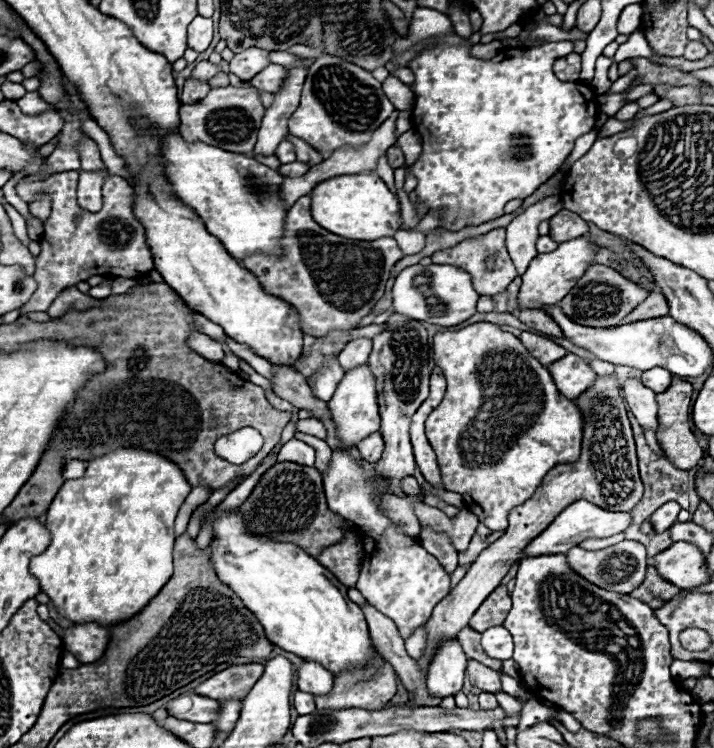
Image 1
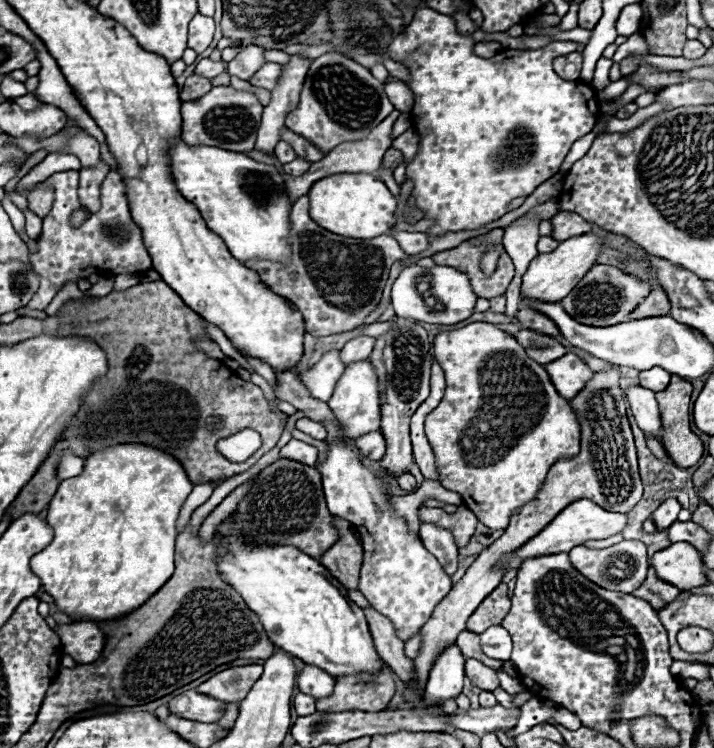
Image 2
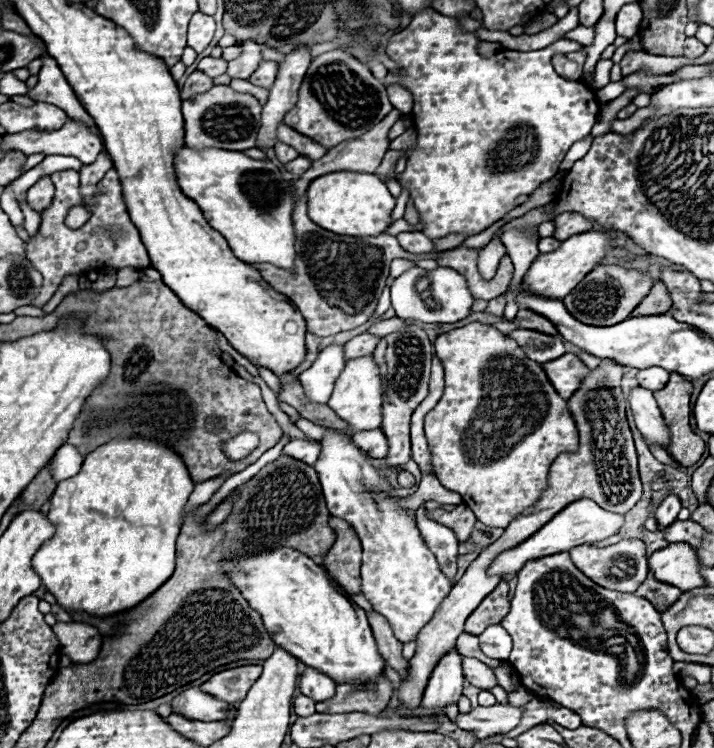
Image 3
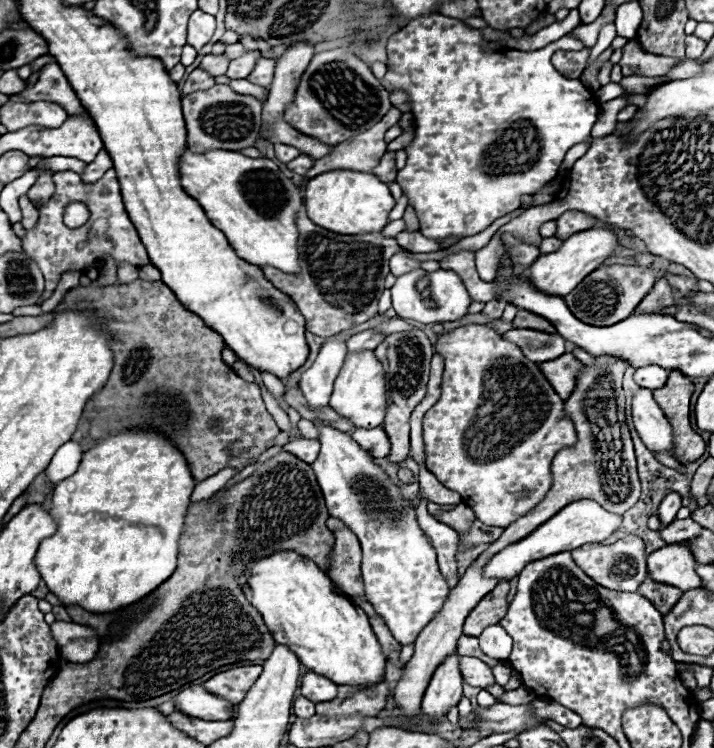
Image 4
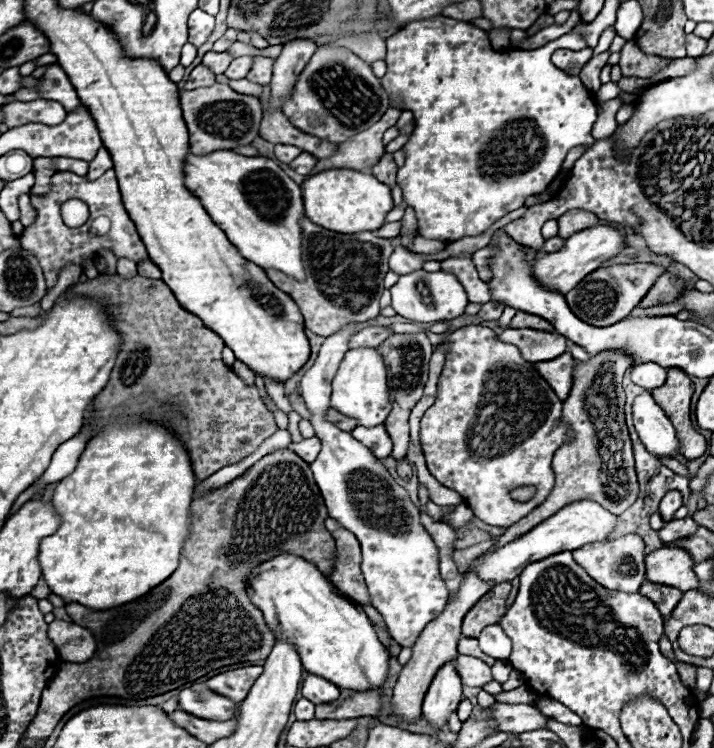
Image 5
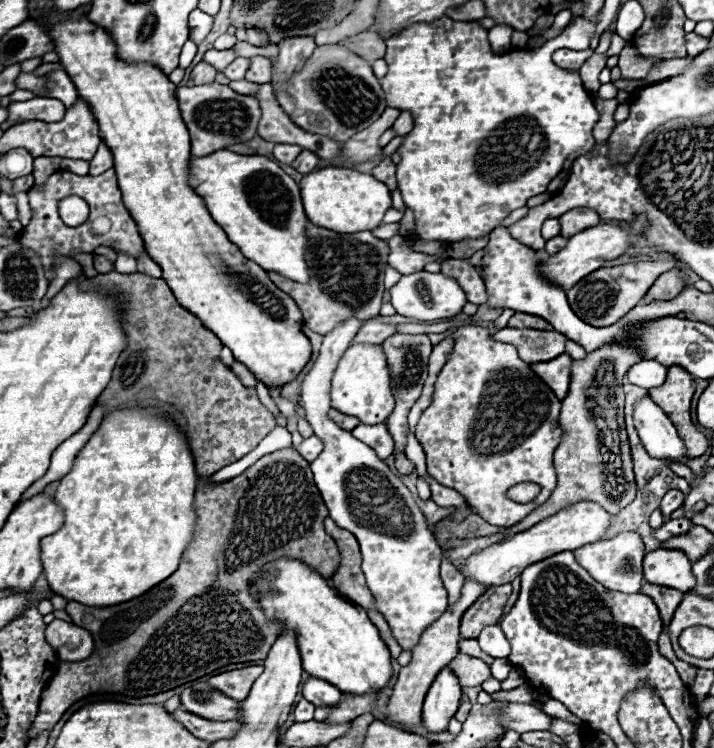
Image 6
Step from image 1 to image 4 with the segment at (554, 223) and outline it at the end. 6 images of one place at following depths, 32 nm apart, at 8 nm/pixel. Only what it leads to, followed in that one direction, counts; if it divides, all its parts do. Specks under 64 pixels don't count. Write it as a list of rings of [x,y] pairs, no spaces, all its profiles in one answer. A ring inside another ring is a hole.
[[[568,210],[560,218],[556,218],[556,222],[558,222],[556,236],[562,238],[562,240],[566,240],[568,236],[572,236],[576,232],[590,230],[592,226],[596,226],[598,220],[594,216],[588,216],[584,212],[580,212],[580,210]]]

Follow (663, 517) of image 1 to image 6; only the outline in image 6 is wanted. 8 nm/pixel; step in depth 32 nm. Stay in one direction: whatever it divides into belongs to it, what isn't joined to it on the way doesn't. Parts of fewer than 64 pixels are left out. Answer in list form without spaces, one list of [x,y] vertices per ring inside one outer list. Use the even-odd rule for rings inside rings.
[[[670,490],[664,498],[662,498],[662,504],[660,504],[660,510],[664,516],[672,514],[674,510],[678,510],[680,506],[684,504],[684,494],[680,490]]]

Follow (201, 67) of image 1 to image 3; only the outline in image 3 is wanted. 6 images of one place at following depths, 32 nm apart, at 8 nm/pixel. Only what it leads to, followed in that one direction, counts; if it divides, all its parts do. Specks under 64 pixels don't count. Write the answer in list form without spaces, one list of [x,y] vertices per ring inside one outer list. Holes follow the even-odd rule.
[[[212,56],[202,58],[200,64],[198,64],[198,68],[200,68],[204,74],[208,74],[210,78],[216,78],[216,76],[220,76],[220,74],[226,74],[226,66],[228,66],[228,62],[226,62],[224,58],[212,58]]]

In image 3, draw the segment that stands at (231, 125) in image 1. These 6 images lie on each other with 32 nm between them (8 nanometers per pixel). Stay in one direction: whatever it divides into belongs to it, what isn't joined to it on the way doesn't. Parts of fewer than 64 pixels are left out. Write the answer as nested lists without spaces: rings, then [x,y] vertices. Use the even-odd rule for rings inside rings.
[[[214,86],[204,94],[196,94],[184,100],[184,122],[186,122],[186,146],[202,148],[224,148],[224,150],[246,150],[256,146],[260,130],[262,104],[252,94],[234,92],[230,86]]]

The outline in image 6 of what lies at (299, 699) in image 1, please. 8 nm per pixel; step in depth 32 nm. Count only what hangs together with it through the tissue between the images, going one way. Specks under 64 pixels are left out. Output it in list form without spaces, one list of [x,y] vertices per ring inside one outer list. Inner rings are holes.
[[[300,700],[294,708],[296,722],[308,722],[308,720],[312,720],[312,714],[314,714],[314,706],[308,700]]]

